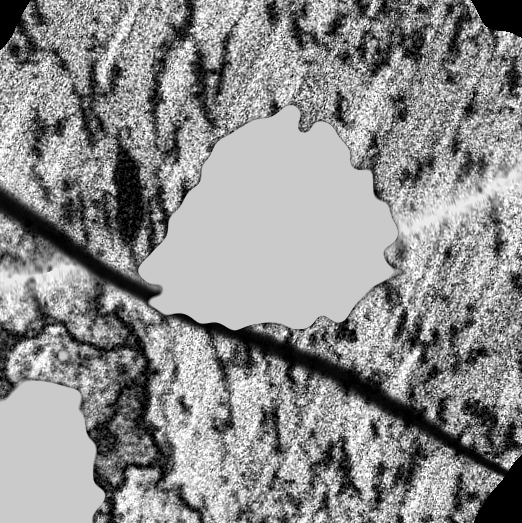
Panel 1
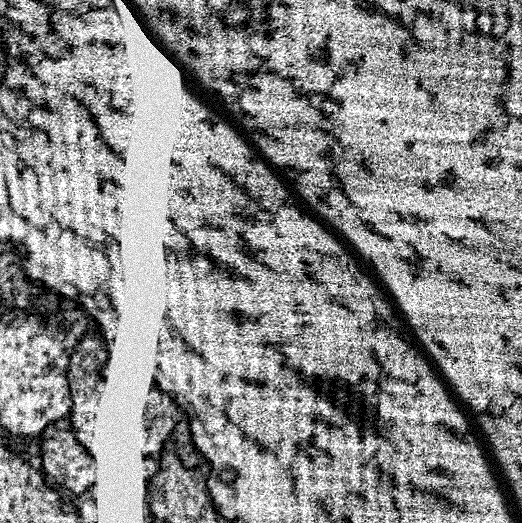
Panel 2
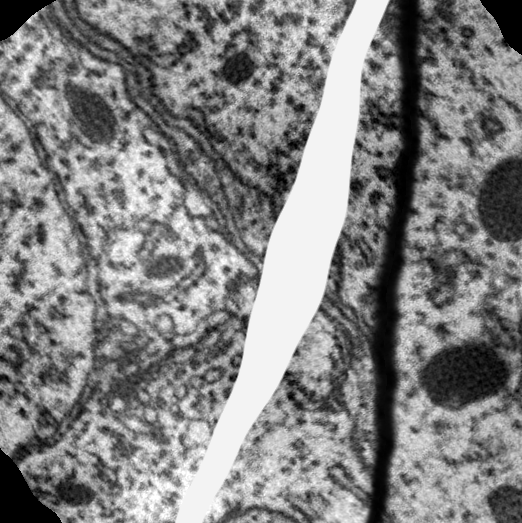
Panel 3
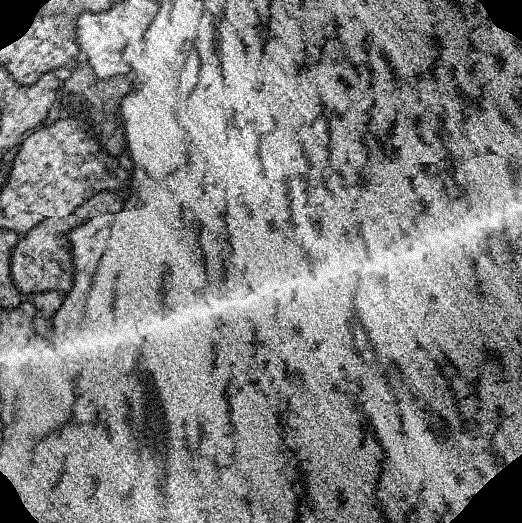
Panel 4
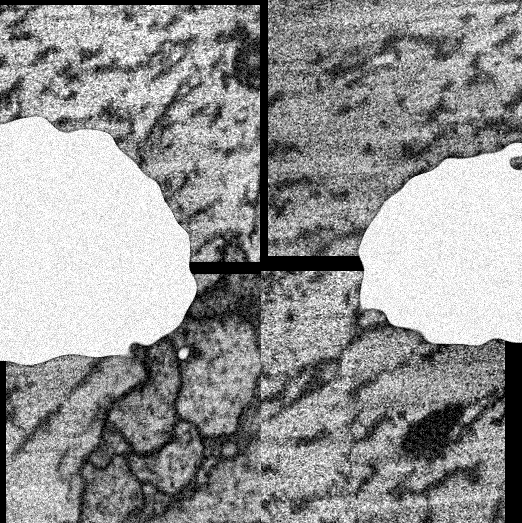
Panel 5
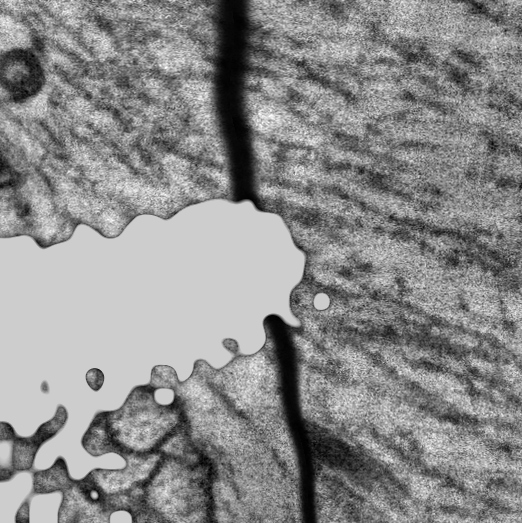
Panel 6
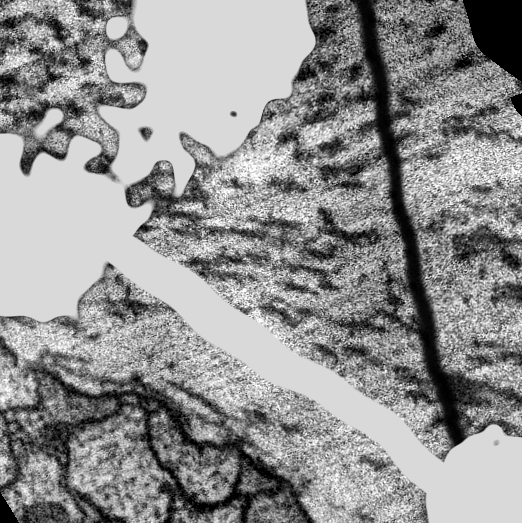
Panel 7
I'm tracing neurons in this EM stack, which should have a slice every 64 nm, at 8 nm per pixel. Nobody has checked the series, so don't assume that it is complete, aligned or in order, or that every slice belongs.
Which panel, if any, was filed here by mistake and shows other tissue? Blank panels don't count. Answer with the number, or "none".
3

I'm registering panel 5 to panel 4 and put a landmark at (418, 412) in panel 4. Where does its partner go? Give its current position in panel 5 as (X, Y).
(299, 236)

